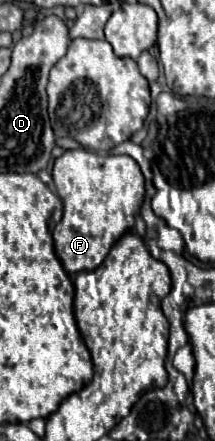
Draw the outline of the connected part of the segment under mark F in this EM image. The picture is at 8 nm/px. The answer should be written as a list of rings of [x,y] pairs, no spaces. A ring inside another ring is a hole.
[[[75,149],[55,159],[53,181],[65,207],[63,219],[53,229],[55,253],[69,275],[95,271],[111,247],[135,227],[135,215],[145,199],[141,169],[127,155],[95,155]]]

